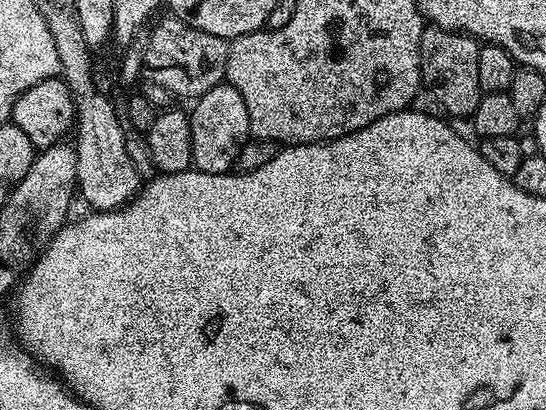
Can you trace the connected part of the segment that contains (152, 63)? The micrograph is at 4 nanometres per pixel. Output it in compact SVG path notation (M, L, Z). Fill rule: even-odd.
M166 17L150 28L143 54L143 70L150 82L171 91L172 96L204 95L210 87L224 82L227 73L228 40L213 37L201 29L193 29L180 19ZM155 27L155 28L154 28Z

